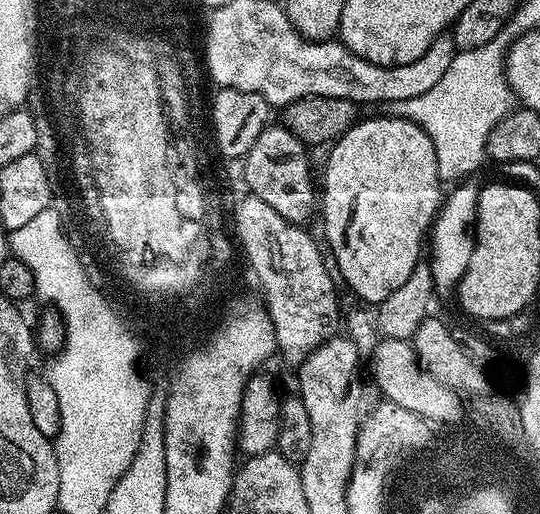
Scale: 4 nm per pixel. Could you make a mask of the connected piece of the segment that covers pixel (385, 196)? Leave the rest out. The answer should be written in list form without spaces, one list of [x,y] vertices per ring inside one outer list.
[[[385,114],[372,116],[369,120],[357,119],[328,150],[328,161],[324,164],[324,188],[322,184],[322,215],[330,249],[334,250],[344,284],[357,296],[355,299],[368,306],[377,306],[390,297],[402,282],[406,282],[415,264],[422,260],[420,247],[423,244],[425,247],[426,237],[441,209],[442,181],[438,174],[434,142],[430,142],[430,134],[426,134],[426,130],[414,121]]]

